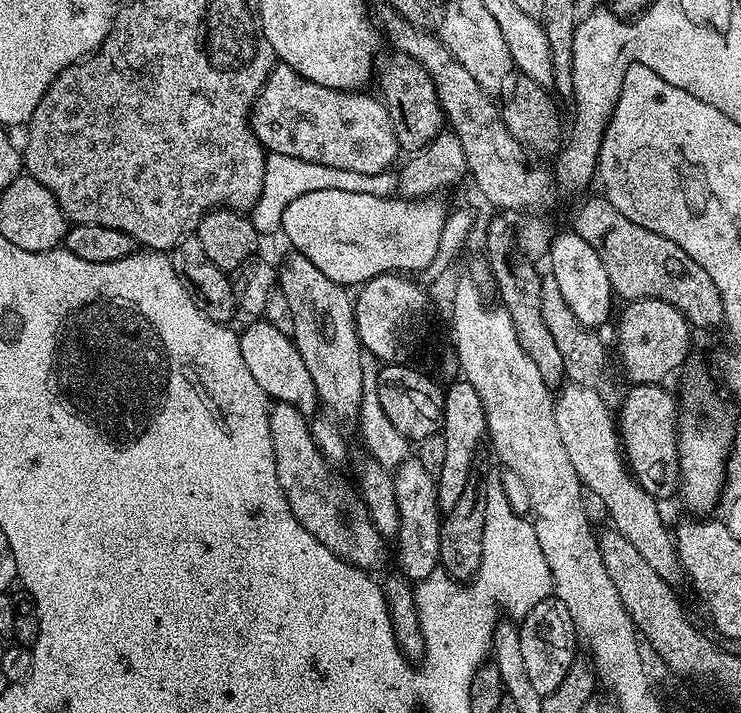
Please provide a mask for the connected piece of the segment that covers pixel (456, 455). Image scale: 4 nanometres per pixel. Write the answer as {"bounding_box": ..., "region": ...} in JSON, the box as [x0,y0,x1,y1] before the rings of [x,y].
{"bounding_box":[436,378,488,514],"region":[[[457,378],[452,385],[447,385],[444,393],[444,427],[442,429],[446,438],[446,462],[436,476],[436,489],[438,490],[438,506],[441,513],[447,514],[454,510],[462,490],[466,490],[468,481],[473,479],[472,463],[476,460],[476,451],[480,448],[480,439],[485,439],[488,431],[486,410],[482,398],[478,398],[478,390],[470,386],[470,382]]]}

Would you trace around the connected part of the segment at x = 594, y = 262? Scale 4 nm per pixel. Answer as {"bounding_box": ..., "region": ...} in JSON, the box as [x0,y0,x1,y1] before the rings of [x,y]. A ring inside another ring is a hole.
{"bounding_box":[546,230,614,329],"region":[[[565,230],[561,236],[555,236],[551,237],[546,253],[547,259],[552,259],[550,274],[558,282],[562,298],[566,300],[574,316],[586,327],[597,329],[609,318],[612,300],[614,301],[606,266],[602,266],[602,258],[598,258],[594,246],[590,246],[590,242],[586,242],[586,238],[582,238],[577,232]]]}

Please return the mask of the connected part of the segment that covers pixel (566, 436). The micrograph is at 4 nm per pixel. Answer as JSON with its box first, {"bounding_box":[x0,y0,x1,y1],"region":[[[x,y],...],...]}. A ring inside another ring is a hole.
{"bounding_box":[554,382,682,586],"region":[[[568,382],[559,391],[554,396],[554,418],[558,418],[558,434],[562,434],[566,454],[570,462],[574,462],[574,470],[581,485],[602,496],[608,511],[607,519],[612,522],[611,527],[621,532],[637,548],[638,554],[642,554],[642,558],[646,558],[646,562],[658,570],[663,580],[673,586],[679,585],[682,569],[676,556],[676,541],[660,517],[661,505],[656,497],[640,487],[626,471],[626,460],[622,455],[613,409],[612,412],[608,409],[607,402],[596,393],[595,387],[587,388]]]}

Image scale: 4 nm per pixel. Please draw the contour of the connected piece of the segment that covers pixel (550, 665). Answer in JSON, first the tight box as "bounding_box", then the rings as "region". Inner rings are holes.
{"bounding_box":[519,598,578,697],"region":[[[549,598],[538,602],[534,610],[530,610],[519,621],[520,641],[522,642],[522,658],[526,661],[526,674],[544,697],[554,690],[558,690],[558,682],[566,678],[570,666],[578,659],[578,637],[576,627],[570,618],[570,610],[566,610],[566,602]]]}

